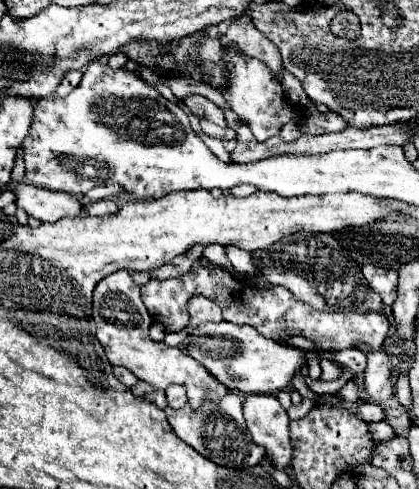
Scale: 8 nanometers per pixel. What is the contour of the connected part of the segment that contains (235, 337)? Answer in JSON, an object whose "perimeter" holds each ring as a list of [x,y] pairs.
{"perimeter":[[[205,324],[191,330],[193,346],[191,356],[199,360],[219,382],[223,382],[231,390],[241,390],[249,394],[277,394],[291,386],[291,380],[301,366],[307,364],[307,352],[301,348],[285,346],[261,336],[249,324]]]}

